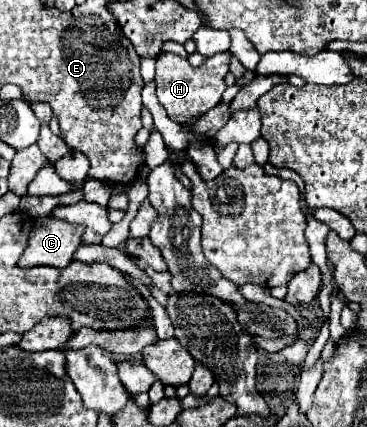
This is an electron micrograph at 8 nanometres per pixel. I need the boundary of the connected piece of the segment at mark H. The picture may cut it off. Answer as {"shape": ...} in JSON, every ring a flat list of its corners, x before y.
{"shape":[[160,53,156,57,156,95,160,105,166,109,168,117,178,125,186,125,192,117,204,115,208,109,216,107,222,101,222,93,226,89,224,75,228,73,230,53,218,53,208,57,204,65,192,67,186,59,174,53]]}

